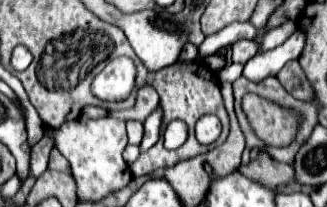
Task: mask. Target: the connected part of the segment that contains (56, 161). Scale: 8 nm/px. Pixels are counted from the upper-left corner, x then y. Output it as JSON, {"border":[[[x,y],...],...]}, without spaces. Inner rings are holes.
{"border":[[[54,148],[52,154],[50,154],[50,162],[48,162],[48,170],[56,170],[56,172],[66,172],[70,174],[70,166],[68,166],[68,160]]]}

